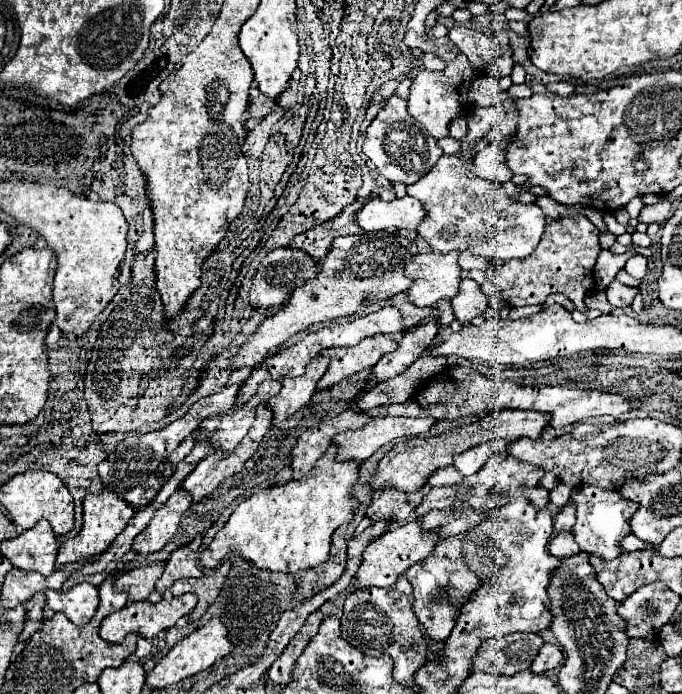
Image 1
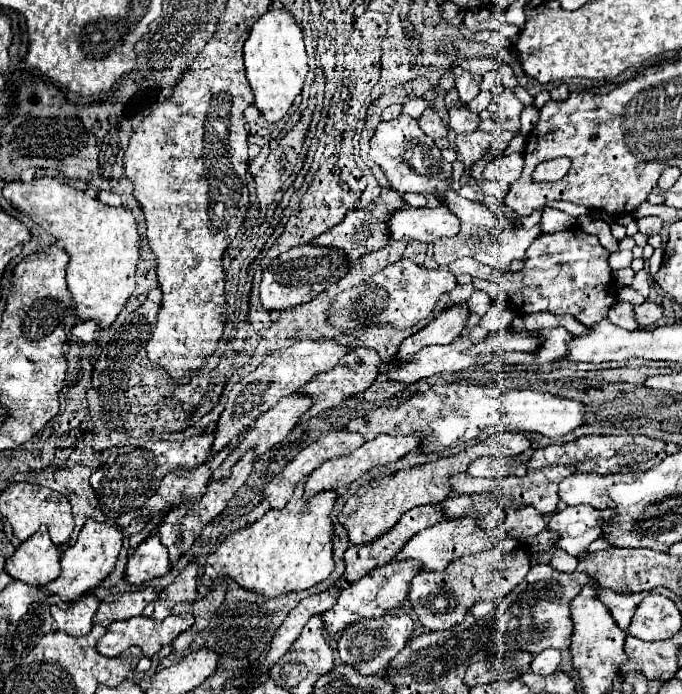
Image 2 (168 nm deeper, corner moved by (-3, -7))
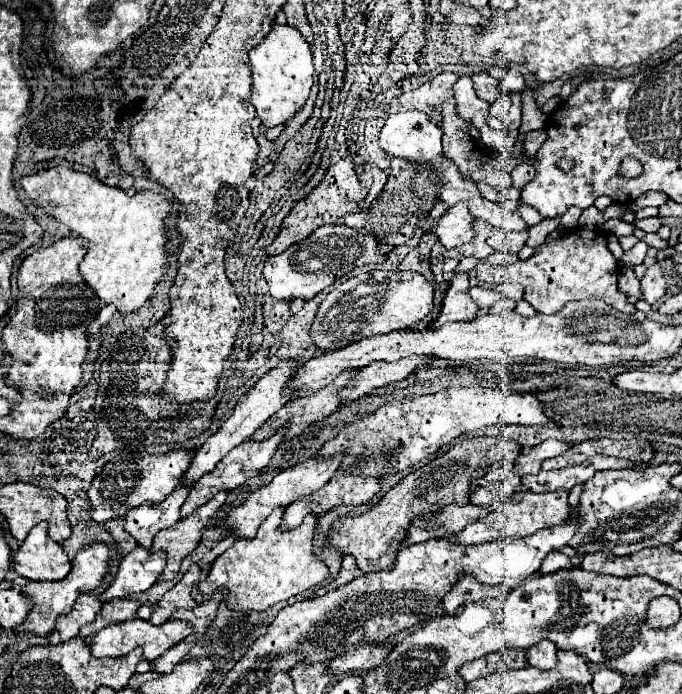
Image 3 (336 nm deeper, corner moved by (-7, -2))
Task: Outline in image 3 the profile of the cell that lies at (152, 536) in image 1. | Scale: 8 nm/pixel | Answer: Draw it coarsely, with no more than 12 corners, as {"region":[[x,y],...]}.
{"region":[[135,547],[101,601],[149,589],[165,569],[165,555]]}

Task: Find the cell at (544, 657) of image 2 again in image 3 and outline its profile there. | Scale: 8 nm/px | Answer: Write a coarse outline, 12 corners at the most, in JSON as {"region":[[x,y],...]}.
{"region":[[545,639],[527,651],[537,669],[557,665],[557,647]]}

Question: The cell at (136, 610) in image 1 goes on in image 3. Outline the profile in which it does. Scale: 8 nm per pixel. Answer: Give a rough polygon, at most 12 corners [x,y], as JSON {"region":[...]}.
{"region":[[137,617],[103,627],[93,657],[121,657],[141,647],[153,661],[189,635],[189,623]]}

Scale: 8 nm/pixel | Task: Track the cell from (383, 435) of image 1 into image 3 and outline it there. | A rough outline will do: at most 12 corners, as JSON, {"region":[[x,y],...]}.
{"region":[[333,477],[313,495],[291,503],[281,527],[299,527],[305,515],[337,505],[367,503],[381,477]]}

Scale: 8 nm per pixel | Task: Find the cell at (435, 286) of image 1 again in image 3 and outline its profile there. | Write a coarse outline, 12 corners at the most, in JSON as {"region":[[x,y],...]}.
{"region":[[365,271],[327,293],[319,351],[411,327],[433,311],[415,271]]}

